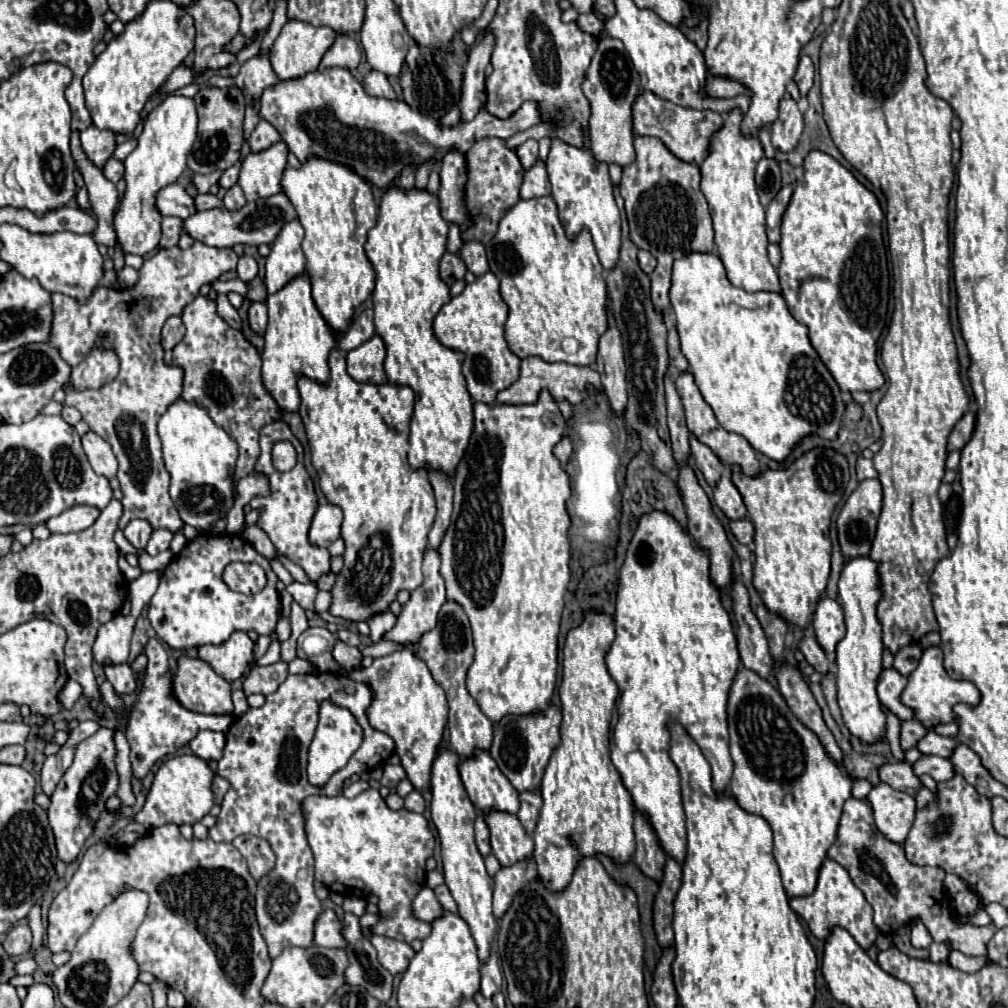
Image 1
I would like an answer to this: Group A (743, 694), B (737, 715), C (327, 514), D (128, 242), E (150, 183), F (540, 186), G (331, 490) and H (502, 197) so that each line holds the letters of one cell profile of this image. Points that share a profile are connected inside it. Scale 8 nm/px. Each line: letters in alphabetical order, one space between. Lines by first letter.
A B
C
D E
F
G
H

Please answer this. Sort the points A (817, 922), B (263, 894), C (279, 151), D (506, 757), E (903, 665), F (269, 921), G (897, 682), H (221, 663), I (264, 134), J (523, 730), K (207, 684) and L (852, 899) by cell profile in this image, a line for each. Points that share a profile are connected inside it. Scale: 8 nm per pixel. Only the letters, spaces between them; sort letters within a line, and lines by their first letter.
A L
B F
C
D J
E
G
H
I
K

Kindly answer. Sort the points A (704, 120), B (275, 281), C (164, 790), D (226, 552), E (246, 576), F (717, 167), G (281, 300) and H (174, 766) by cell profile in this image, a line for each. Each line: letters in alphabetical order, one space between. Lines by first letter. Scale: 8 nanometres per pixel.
A
B
C H
D
E
F
G

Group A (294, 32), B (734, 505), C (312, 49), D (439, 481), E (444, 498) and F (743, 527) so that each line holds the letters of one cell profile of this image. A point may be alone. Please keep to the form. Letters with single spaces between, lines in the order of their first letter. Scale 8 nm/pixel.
A C
B
D E
F

